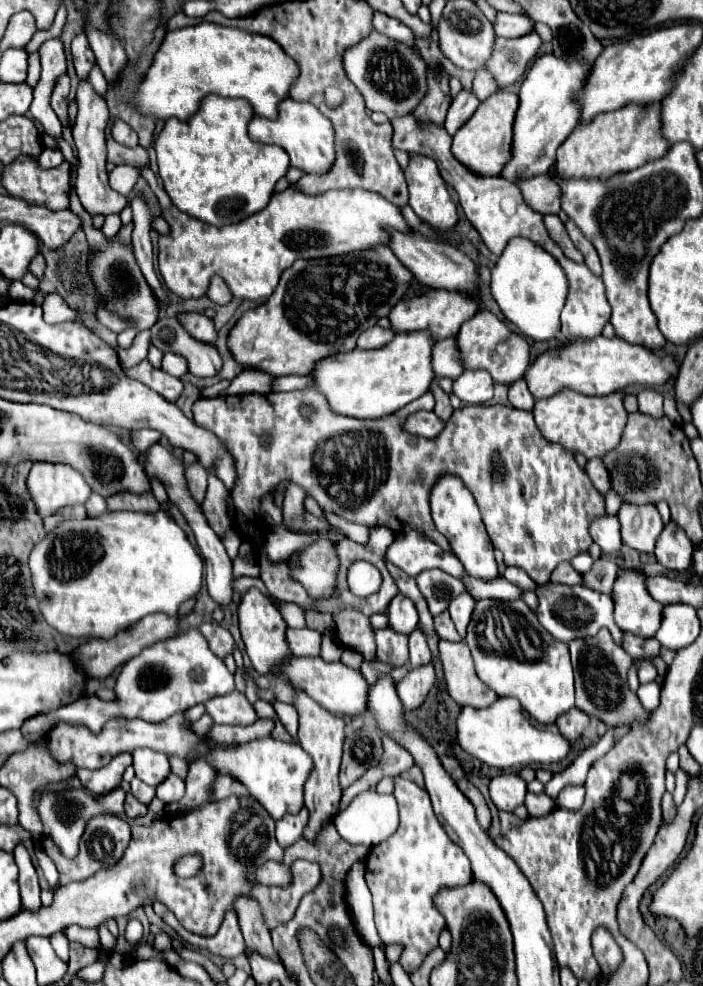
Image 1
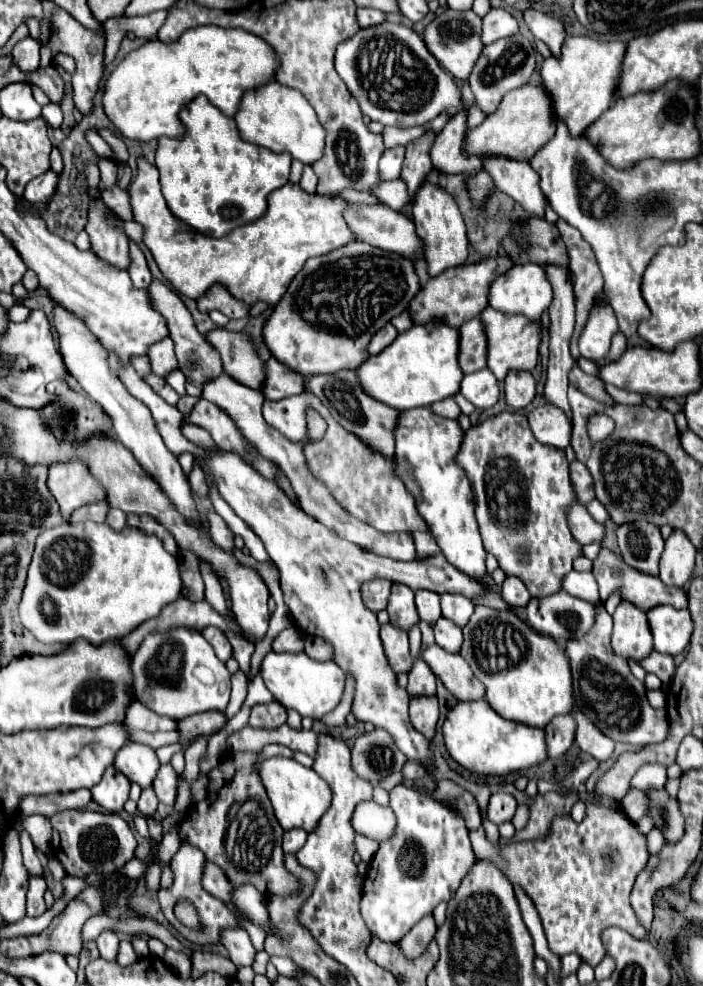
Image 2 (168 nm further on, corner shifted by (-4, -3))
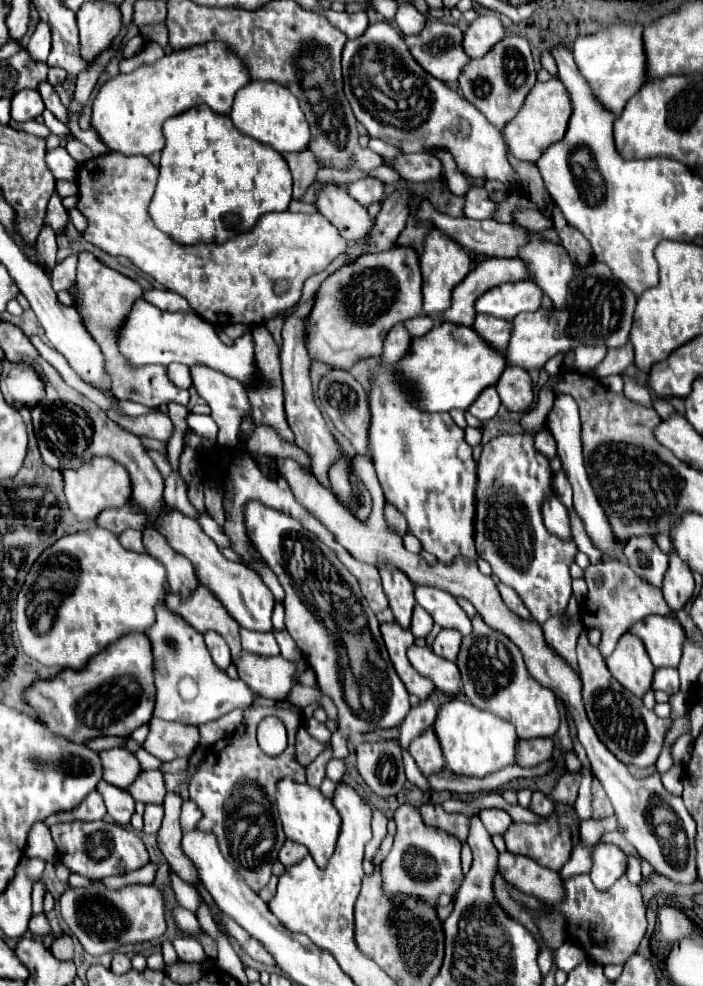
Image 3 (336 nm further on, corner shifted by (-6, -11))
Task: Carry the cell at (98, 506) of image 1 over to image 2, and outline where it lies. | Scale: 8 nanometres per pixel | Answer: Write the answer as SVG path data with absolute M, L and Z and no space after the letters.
M112 509L112 511L108 513L106 523L108 523L112 529L122 531L122 529L126 527L126 515L124 515L124 511L120 511L120 509Z

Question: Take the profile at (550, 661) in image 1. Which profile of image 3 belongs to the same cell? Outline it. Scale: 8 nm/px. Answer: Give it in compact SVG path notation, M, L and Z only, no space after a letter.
M480 615L472 619L472 633L462 639L456 661L462 673L464 695L478 709L510 721L516 727L520 739L552 737L560 725L560 705L556 695L548 687L532 679L532 675L526 671L526 663L522 655L508 653L504 657L502 651L506 647L514 647L514 643L510 643L506 635L488 627Z

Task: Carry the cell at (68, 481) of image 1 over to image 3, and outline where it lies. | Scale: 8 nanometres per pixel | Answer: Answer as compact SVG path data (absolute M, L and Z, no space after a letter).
M94 457L92 461L84 463L78 469L62 469L64 477L64 495L70 511L76 515L78 521L82 523L92 523L96 515L104 509L110 507L122 507L128 503L132 487L130 487L130 477L128 471L116 463L110 457Z

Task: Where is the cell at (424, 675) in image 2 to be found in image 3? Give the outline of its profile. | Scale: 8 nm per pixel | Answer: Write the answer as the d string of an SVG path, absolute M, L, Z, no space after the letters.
M432 697L424 699L416 707L412 707L408 717L404 719L404 723L400 727L400 743L402 743L402 747L408 747L414 737L418 737L424 729L428 729L434 723L436 713L438 713L438 709L436 709Z

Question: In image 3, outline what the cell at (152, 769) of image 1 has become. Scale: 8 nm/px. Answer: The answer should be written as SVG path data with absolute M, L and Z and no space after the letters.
M108 749L100 753L102 757L102 765L104 765L104 781L116 785L116 787L130 787L130 783L134 783L134 779L142 773L140 761L136 759L136 755L128 749Z

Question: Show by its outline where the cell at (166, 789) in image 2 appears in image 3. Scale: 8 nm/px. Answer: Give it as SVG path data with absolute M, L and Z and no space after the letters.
M144 771L130 787L128 791L136 801L142 803L156 803L162 805L166 797L166 783L162 771Z

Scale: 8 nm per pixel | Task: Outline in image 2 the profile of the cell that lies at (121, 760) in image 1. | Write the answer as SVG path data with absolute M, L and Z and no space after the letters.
M108 767L96 787L92 787L92 799L102 805L110 813L120 813L124 809L124 803L128 801L130 793L130 781L120 775L114 767Z

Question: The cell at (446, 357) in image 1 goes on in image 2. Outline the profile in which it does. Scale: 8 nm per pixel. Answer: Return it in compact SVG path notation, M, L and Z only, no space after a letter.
M480 315L460 327L460 365L464 373L474 373L486 367L486 331Z

